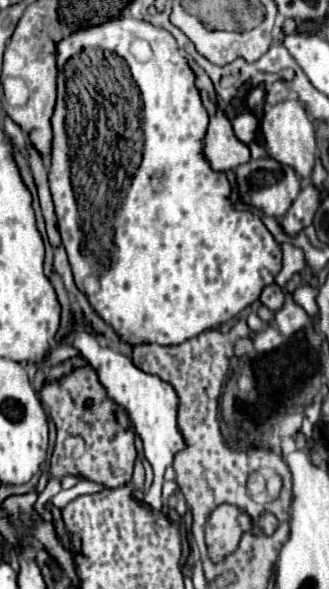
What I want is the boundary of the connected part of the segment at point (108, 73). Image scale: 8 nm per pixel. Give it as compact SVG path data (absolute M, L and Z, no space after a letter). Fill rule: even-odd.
M121 17L113 23L103 23L97 27L75 31L69 39L63 39L57 45L57 105L51 117L53 143L51 143L51 169L49 169L49 189L57 213L57 229L63 239L63 247L69 255L69 263L75 275L75 285L83 291L95 309L95 313L119 335L123 343L131 347L141 343L159 343L159 345L179 345L187 339L201 335L203 331L217 329L221 323L239 315L245 307L253 305L263 287L275 283L277 273L281 271L283 251L281 245L273 239L265 223L249 213L235 211L229 195L231 183L225 173L213 171L209 161L203 155L203 139L209 125L209 115L201 103L199 89L195 85L195 73L189 67L189 59L179 51L171 33L161 27L149 25L141 19ZM161 173L161 179L153 175Z

